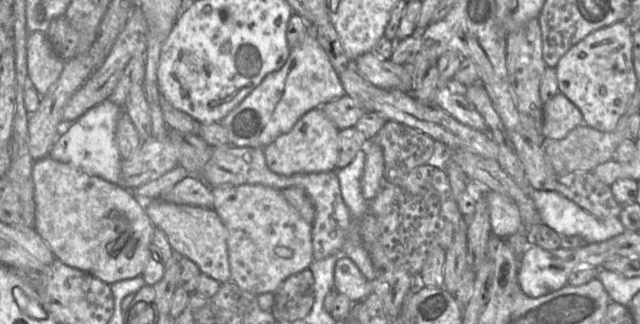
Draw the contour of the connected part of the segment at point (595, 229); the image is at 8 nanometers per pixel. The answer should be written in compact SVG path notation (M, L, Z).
M530 190L541 223L560 236L580 236L587 244L609 240L624 233L618 218L599 220L555 191Z

